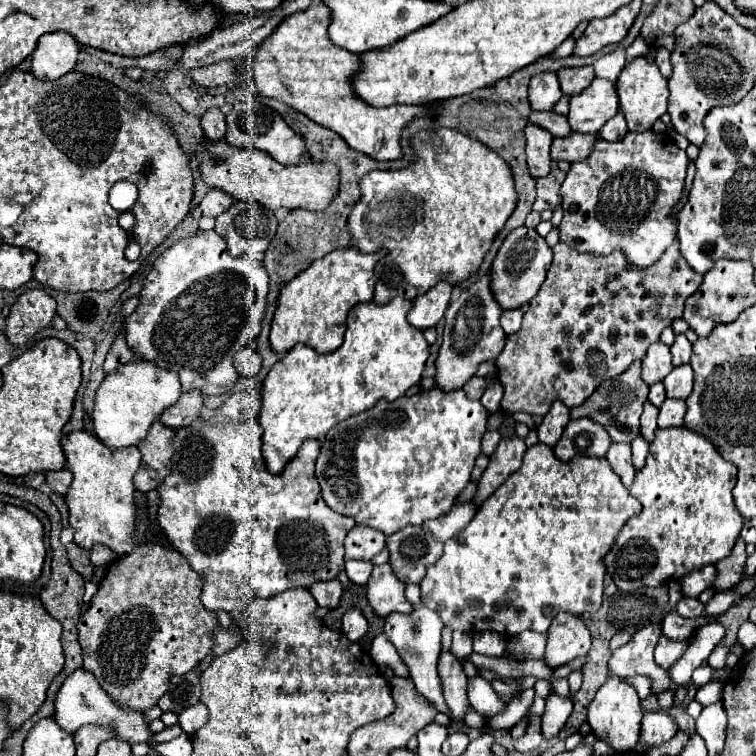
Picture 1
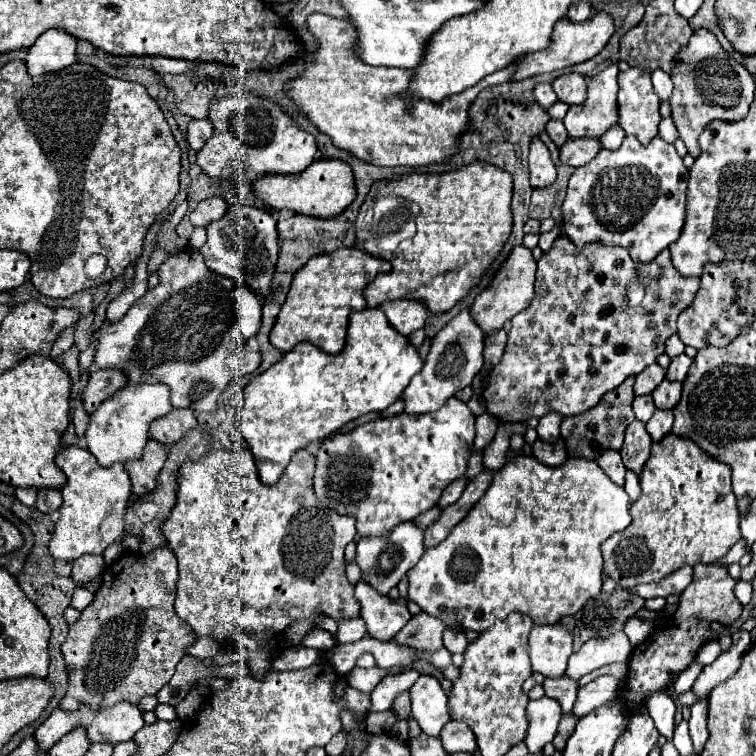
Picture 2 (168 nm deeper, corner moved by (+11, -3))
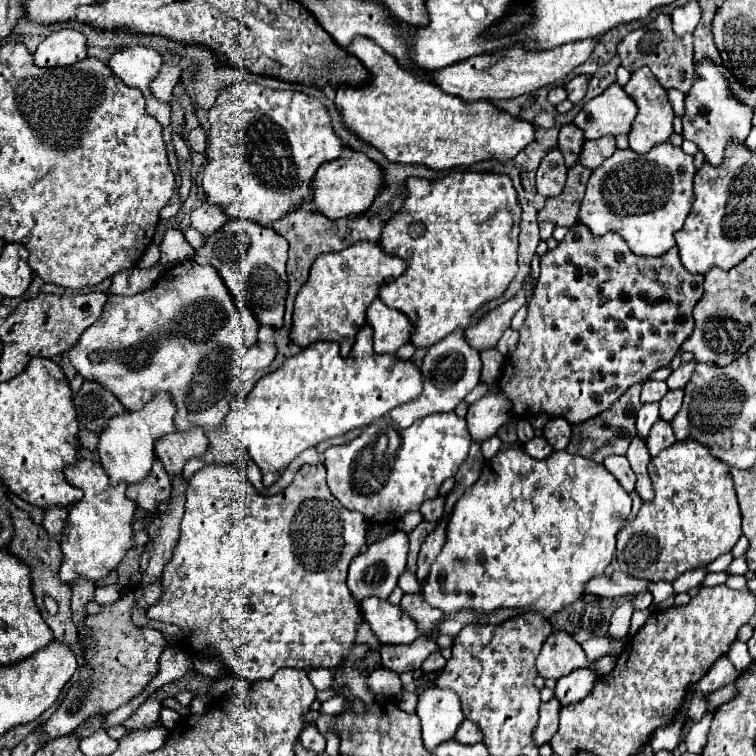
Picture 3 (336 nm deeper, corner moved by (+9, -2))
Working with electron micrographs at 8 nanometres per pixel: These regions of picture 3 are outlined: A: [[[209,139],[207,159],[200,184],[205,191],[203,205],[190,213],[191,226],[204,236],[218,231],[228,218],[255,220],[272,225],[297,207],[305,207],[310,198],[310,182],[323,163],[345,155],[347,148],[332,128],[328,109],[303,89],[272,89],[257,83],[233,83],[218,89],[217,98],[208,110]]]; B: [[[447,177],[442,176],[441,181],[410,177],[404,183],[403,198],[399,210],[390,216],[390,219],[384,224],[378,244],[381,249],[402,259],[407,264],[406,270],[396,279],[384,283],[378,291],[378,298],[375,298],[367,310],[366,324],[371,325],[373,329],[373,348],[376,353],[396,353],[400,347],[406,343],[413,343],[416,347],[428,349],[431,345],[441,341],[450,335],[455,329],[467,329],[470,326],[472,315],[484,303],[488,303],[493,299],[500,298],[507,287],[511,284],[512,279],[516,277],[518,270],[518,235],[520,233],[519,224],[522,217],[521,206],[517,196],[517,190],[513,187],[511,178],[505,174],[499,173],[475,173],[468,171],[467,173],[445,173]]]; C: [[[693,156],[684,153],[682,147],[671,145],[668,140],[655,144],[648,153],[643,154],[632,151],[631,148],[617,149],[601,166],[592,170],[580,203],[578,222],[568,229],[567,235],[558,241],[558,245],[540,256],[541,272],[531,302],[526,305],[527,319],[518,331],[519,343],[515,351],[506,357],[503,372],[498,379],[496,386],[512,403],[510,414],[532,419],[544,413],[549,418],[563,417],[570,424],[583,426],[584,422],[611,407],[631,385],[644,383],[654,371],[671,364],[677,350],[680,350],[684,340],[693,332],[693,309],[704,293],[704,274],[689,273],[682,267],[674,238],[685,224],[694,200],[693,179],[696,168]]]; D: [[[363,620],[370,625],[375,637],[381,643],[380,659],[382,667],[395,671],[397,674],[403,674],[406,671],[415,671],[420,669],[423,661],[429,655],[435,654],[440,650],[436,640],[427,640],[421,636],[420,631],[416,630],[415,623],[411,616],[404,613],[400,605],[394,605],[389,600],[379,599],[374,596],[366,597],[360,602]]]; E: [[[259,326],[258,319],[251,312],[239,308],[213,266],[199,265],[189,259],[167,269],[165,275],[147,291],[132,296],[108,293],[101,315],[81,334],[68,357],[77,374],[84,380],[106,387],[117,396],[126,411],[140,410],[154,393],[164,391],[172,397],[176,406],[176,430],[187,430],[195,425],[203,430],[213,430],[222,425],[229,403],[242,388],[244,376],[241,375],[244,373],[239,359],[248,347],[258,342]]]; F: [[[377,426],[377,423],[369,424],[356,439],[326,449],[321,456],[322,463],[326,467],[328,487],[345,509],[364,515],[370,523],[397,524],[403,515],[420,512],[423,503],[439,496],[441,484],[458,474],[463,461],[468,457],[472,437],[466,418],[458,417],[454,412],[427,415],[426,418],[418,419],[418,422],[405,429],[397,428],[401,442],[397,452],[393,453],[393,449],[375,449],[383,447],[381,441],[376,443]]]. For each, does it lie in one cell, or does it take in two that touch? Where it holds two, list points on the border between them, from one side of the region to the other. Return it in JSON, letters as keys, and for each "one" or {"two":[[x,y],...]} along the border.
{"A":{"two":[[205,202],[218,204],[227,218]]},"B":{"two":[[378,298],[388,306],[397,308],[410,320],[413,326],[410,333],[410,341]]},"C":{"two":[[578,222],[596,236],[610,231],[616,233],[638,256],[658,256],[675,247]]},"D":{"two":[[420,636],[408,643],[381,644]]},"E":"one","F":"one"}

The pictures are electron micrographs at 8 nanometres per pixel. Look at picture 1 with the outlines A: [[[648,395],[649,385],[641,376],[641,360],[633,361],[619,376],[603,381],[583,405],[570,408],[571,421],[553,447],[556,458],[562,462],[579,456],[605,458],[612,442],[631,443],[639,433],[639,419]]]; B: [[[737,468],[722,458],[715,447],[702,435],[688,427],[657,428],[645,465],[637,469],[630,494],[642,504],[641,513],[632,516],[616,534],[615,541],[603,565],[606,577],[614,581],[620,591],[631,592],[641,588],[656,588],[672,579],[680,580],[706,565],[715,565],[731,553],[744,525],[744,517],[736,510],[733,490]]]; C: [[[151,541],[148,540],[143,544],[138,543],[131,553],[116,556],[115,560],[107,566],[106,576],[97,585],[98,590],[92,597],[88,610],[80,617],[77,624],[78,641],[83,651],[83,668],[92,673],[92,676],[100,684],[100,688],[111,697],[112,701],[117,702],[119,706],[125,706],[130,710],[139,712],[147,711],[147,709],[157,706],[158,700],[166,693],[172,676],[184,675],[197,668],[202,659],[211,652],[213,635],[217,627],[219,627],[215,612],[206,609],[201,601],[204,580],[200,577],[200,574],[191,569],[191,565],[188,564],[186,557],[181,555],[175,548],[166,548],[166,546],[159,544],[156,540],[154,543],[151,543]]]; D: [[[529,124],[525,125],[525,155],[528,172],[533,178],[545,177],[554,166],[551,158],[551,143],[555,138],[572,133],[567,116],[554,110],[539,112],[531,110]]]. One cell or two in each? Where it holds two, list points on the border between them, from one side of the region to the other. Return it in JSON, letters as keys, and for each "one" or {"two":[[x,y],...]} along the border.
{"A":{"two":[[571,419],[588,417],[595,420],[608,433],[608,437],[612,441]]},"B":"one","C":"one","D":{"two":[[529,124],[538,124],[554,138]]}}

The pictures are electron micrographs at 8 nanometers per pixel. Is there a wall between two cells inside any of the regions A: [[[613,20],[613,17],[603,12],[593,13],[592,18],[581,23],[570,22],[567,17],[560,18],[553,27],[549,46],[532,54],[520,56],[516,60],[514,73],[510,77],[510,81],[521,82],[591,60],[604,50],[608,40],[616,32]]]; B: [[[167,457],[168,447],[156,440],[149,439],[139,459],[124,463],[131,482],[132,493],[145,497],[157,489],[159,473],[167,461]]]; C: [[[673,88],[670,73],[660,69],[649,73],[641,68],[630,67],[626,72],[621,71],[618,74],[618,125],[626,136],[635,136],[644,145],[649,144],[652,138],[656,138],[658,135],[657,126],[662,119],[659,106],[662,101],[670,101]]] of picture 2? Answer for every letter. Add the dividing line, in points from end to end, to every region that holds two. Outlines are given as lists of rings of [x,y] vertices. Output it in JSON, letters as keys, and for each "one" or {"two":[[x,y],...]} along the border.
{"A":"one","B":"one","C":{"two":[[651,73],[650,78],[653,91],[662,100]]}}

